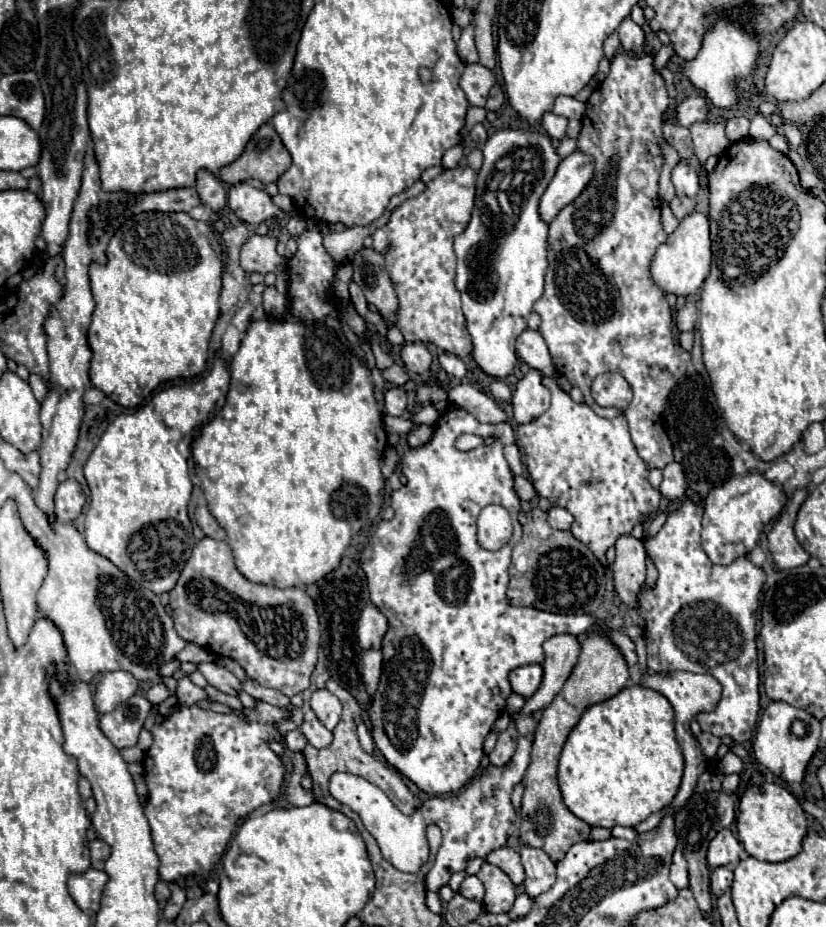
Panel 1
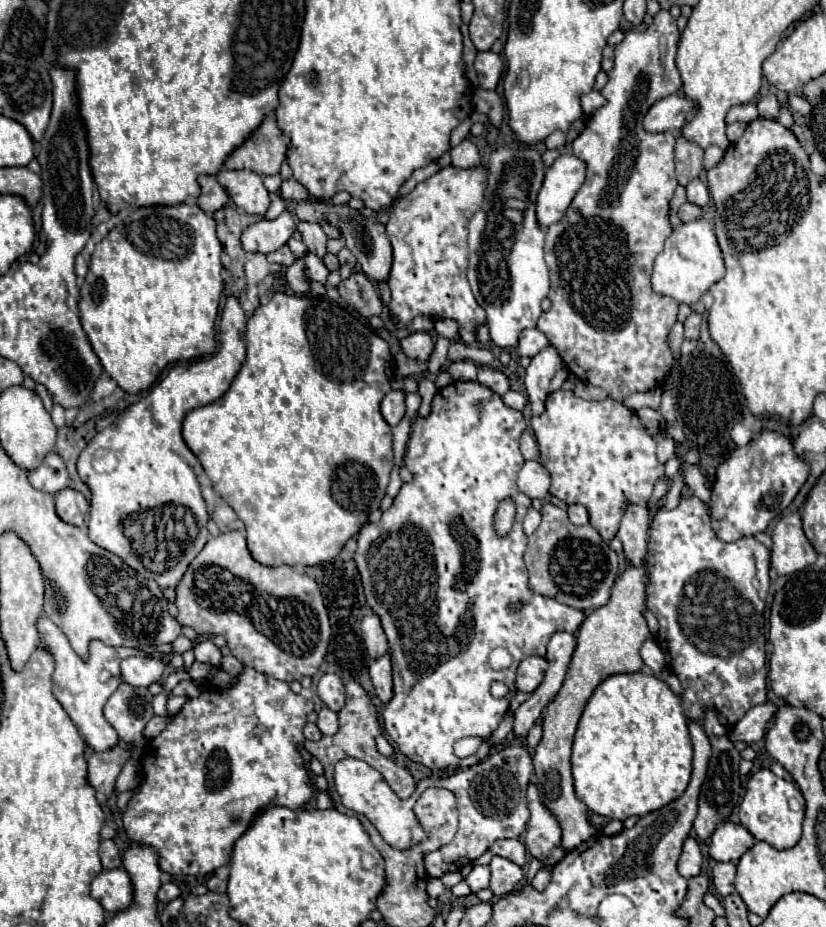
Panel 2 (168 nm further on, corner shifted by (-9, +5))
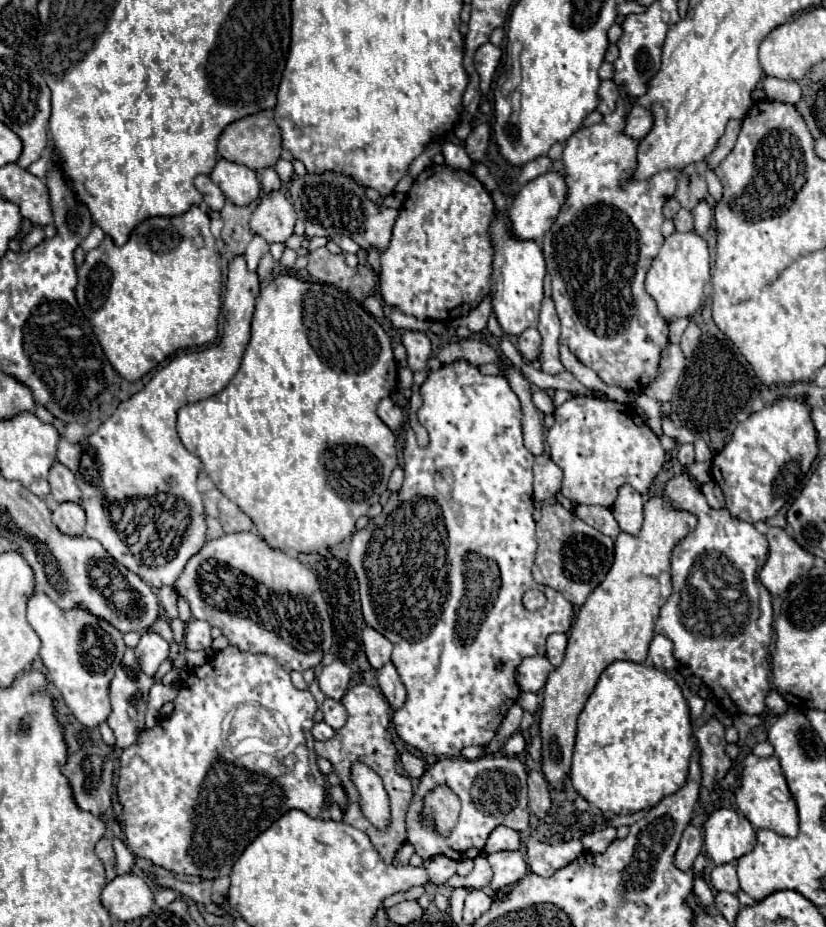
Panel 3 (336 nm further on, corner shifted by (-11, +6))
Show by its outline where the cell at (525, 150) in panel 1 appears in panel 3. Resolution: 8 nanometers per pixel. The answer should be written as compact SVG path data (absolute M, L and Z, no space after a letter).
M507 211L501 217L493 219L489 233L495 249L493 275L491 275L493 311L507 335L521 335L525 329L537 327L539 321L539 309L543 299L543 277L545 277L543 251L537 241L519 241L511 237Z

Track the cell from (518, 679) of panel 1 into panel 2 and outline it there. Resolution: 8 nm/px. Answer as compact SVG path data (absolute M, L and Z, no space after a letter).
M541 656L525 658L517 668L517 680L515 680L517 690L533 692L543 682L545 670L547 670L547 660L545 658L541 658Z

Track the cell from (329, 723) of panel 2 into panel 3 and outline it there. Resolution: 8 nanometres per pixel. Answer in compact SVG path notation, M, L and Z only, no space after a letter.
M325 699L325 703L321 705L321 711L325 715L325 723L331 725L333 729L341 729L345 725L345 721L347 721L347 711L345 711L341 701Z

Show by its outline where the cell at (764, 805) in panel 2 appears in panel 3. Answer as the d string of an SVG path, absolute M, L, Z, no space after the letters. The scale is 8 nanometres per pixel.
M753 753L745 755L743 771L741 771L739 779L741 779L741 785L735 791L737 807L753 823L755 829L771 829L785 837L795 837L799 833L797 805L789 793L779 759L775 755L773 757L757 757Z

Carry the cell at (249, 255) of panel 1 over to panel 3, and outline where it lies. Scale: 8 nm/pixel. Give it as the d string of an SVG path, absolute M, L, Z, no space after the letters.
M269 191L261 197L251 215L251 231L261 235L267 243L283 243L293 235L295 209L281 191Z

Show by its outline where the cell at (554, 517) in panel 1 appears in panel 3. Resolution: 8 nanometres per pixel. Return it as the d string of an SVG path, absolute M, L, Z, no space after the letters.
M577 505L575 513L587 525L599 529L603 535L609 535L609 537L615 539L621 532L609 507L601 507L601 505Z

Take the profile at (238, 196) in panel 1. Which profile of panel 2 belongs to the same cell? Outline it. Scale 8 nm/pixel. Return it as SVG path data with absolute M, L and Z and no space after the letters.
M223 170L217 174L217 180L239 208L265 216L271 200L259 174L251 170Z

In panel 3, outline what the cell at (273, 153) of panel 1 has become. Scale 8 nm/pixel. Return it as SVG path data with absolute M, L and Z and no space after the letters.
M265 109L265 111L259 111L255 115L243 117L239 121L233 121L231 125L227 125L219 137L217 151L219 151L219 157L233 161L233 163L241 163L249 169L273 167L281 157L281 133L275 123L273 111Z

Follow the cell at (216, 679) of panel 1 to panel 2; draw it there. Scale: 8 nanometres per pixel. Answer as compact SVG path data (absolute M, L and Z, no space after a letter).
M201 642L199 646L195 646L195 660L203 662L203 664L209 664L211 668L221 668L221 650L213 644L213 642Z

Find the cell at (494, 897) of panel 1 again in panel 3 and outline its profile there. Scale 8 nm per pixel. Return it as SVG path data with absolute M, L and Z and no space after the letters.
M497 851L497 853L487 855L487 859L493 867L491 887L495 891L517 883L527 873L527 863L525 863L521 851Z

